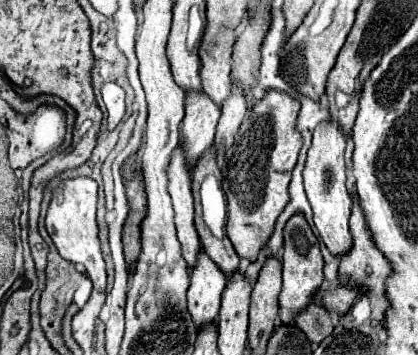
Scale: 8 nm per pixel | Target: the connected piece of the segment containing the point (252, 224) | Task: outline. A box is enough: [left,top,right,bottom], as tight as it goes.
[220,89,302,263]

